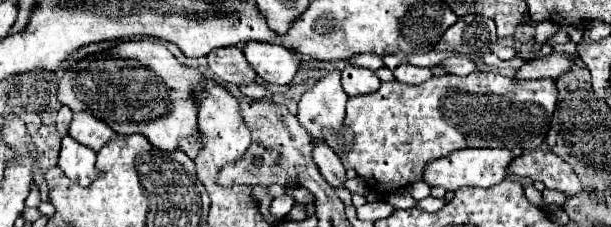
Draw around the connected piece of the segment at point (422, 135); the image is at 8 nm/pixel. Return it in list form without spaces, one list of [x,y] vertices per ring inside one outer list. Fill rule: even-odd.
[[[477,70],[469,76],[433,76],[431,80],[409,86],[397,80],[383,82],[373,94],[353,96],[347,102],[343,126],[333,132],[323,132],[325,144],[341,158],[345,168],[353,168],[359,178],[377,194],[389,194],[423,178],[425,166],[437,158],[445,158],[461,148],[521,148],[535,150],[547,136],[551,114],[557,102],[557,88],[553,80],[513,80],[501,74]],[[345,132],[353,132],[353,142],[345,150]]]

